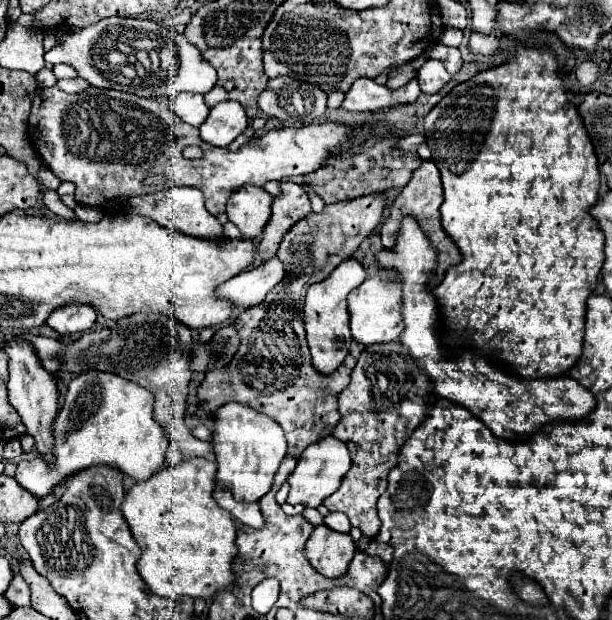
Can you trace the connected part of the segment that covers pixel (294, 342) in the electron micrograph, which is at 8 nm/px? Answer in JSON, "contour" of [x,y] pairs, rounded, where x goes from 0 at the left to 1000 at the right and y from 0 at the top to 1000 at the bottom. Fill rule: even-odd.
{"contour":[[[623,313],[547,326],[531,332],[525,345],[498,348],[466,377],[453,403],[453,416],[466,426],[466,448],[440,468],[426,490],[397,500],[381,516],[387,539],[394,539],[387,571],[377,577],[374,590],[338,597],[335,613],[322,626],[325,655],[338,668],[348,671],[371,648],[394,648],[436,668],[462,690],[469,729],[479,739],[489,739],[492,729],[525,703],[541,700],[557,677],[551,665],[551,635],[570,619],[580,577],[570,571],[544,603],[518,603],[505,584],[492,494],[498,490],[502,461],[528,452],[564,413],[580,410],[593,384],[619,361],[626,335],[629,316]]]}

